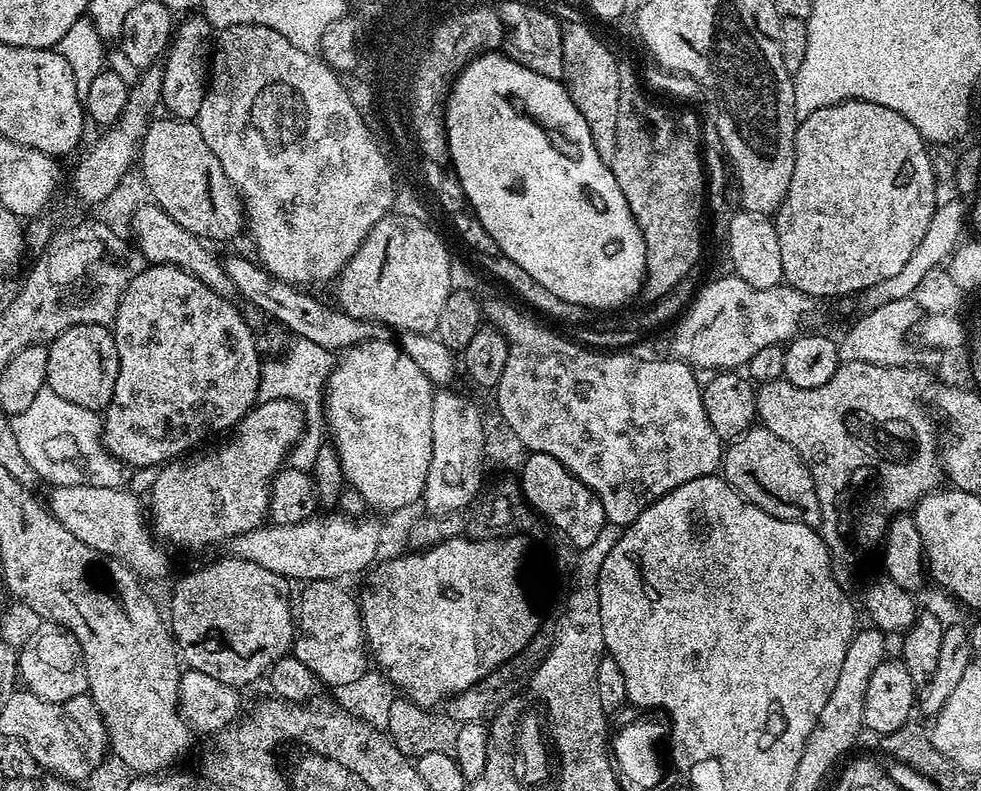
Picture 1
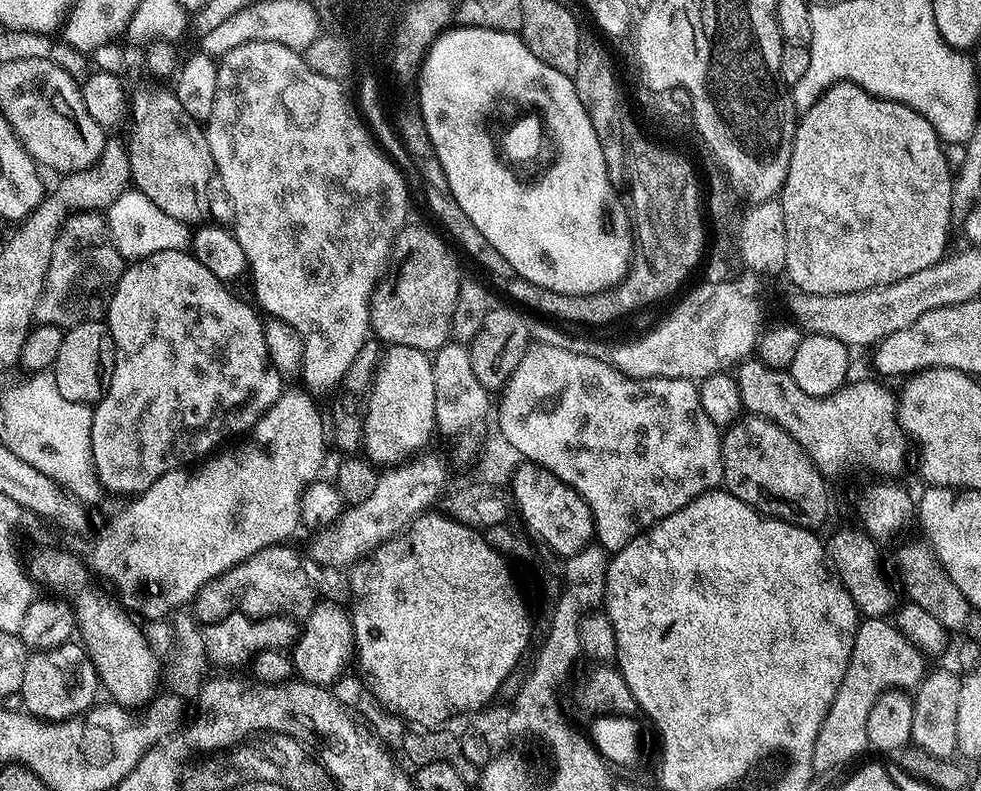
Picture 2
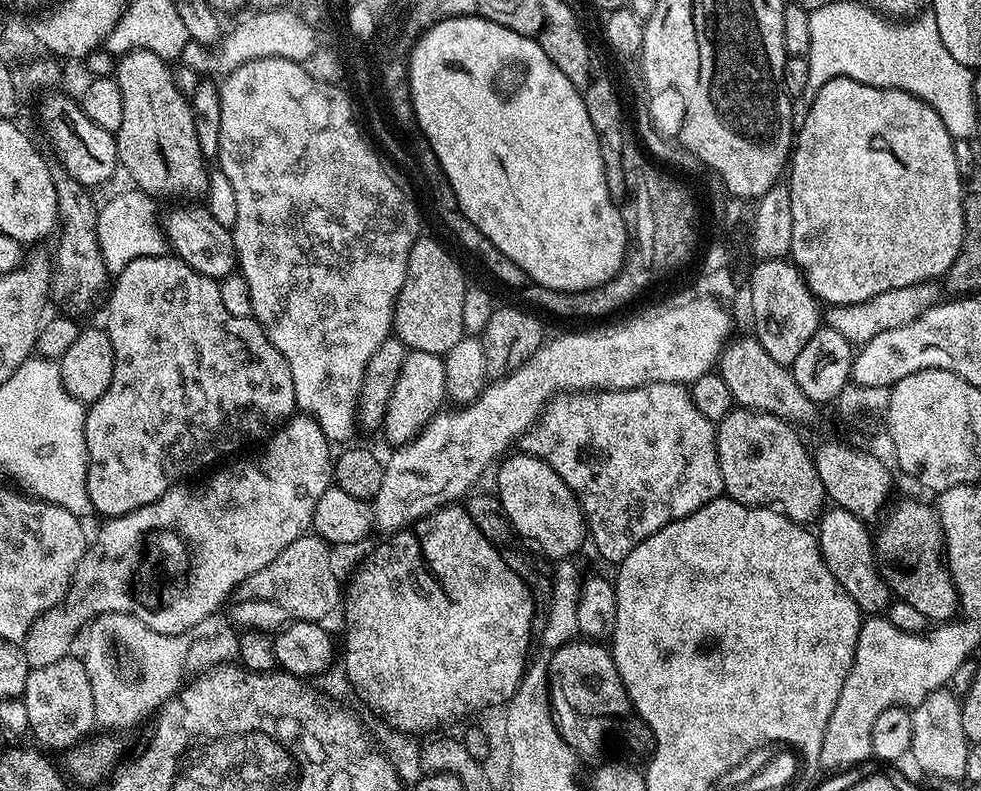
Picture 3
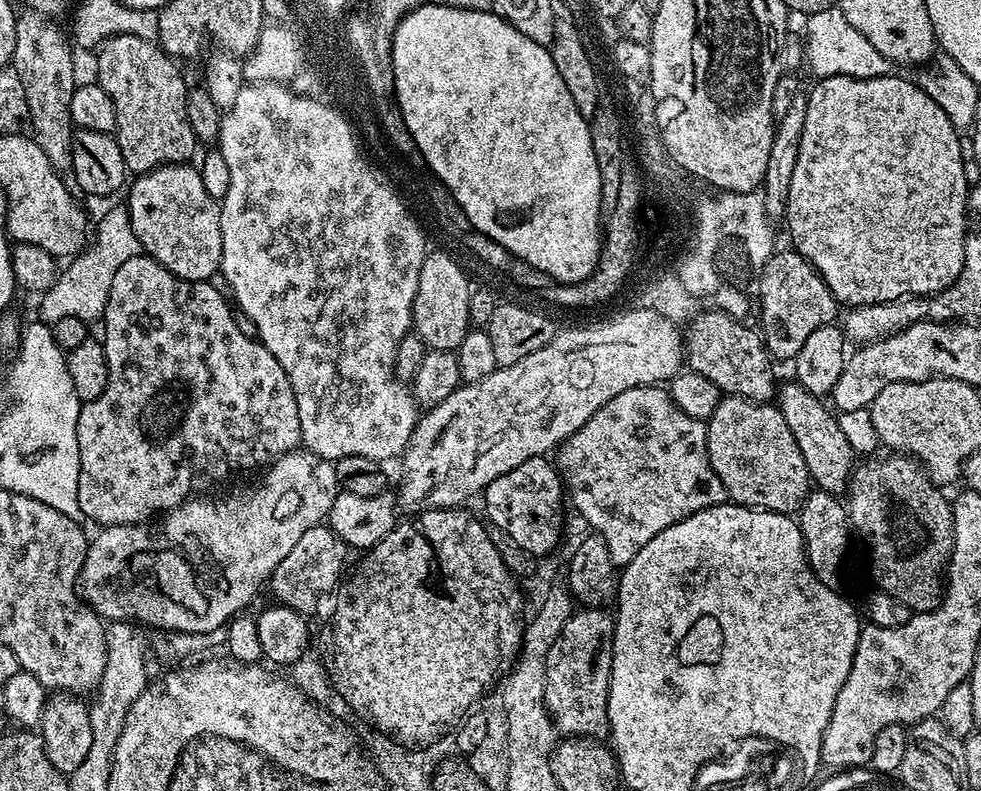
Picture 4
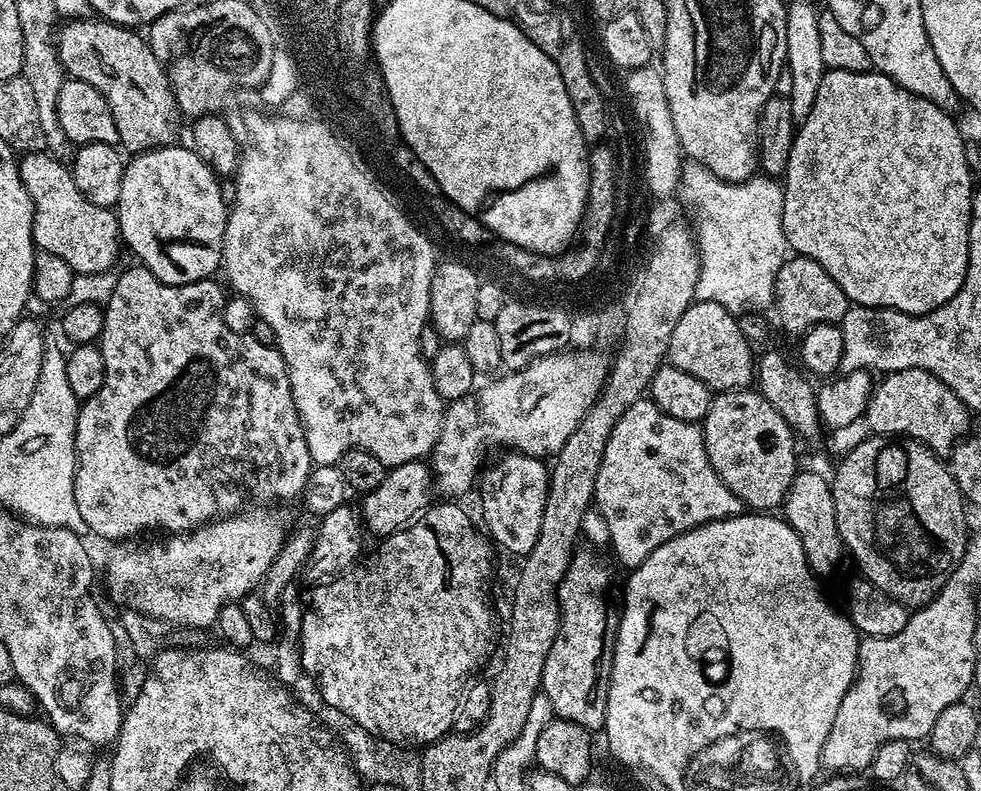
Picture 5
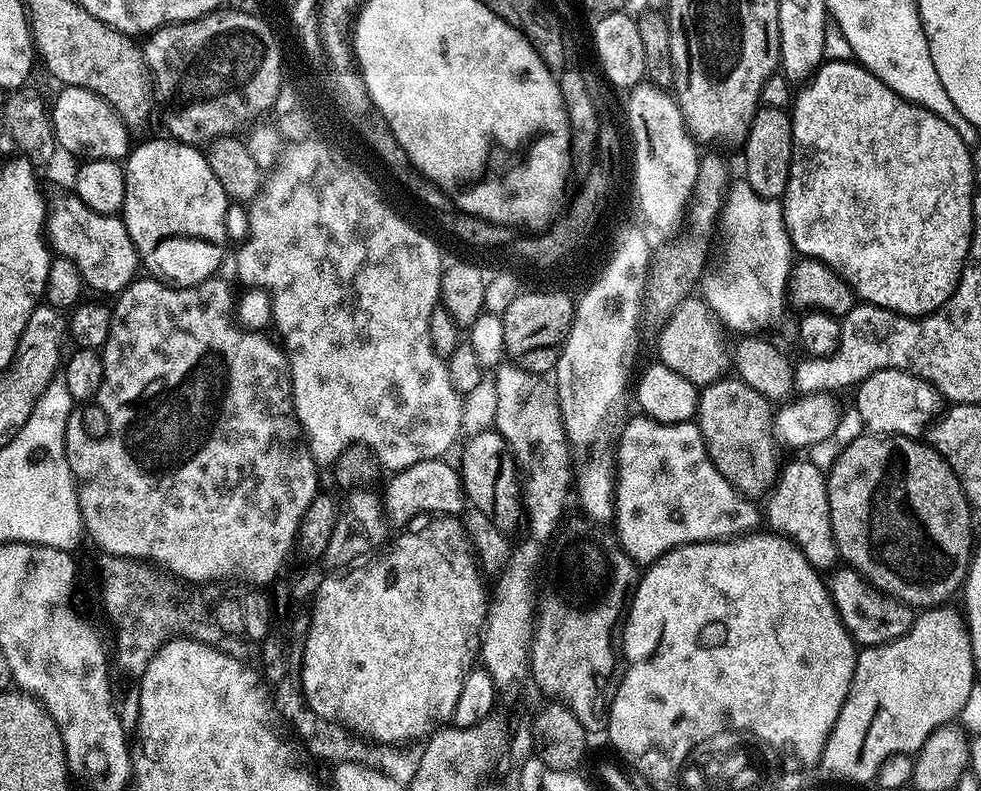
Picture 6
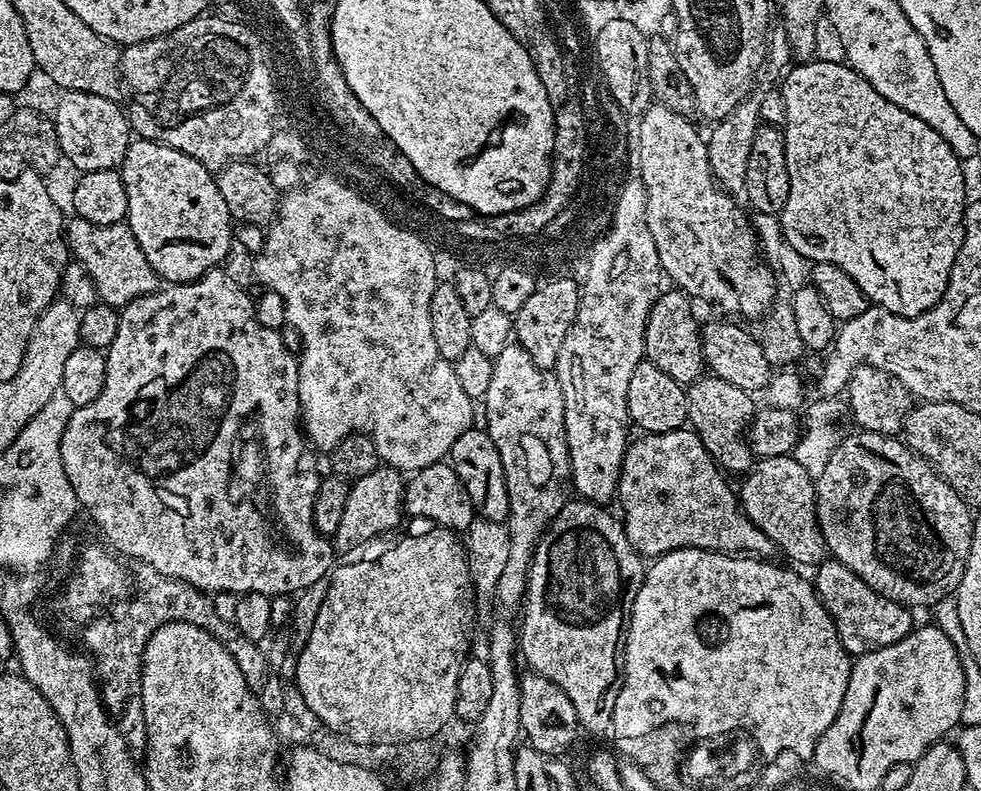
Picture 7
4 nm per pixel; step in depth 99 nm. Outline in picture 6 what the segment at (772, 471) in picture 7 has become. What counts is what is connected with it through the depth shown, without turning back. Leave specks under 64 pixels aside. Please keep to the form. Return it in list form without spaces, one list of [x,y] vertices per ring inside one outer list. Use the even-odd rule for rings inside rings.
[[[808,458],[792,460],[783,465],[779,477],[767,497],[766,524],[771,531],[791,540],[796,548],[817,570],[837,567],[838,553],[834,542],[834,530],[830,522],[830,498],[826,472],[812,464]]]

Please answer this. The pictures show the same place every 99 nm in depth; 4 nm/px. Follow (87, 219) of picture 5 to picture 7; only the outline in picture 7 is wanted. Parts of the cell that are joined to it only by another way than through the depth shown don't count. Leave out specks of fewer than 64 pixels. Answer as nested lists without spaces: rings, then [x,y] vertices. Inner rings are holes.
[[[73,215],[66,224],[66,239],[68,242],[68,251],[82,266],[86,266],[90,276],[94,278],[94,284],[100,295],[100,300],[105,304],[122,309],[134,298],[145,296],[155,292],[158,287],[158,277],[150,262],[146,260],[146,254],[142,254],[142,246],[138,246],[138,238],[128,228],[127,223],[119,224],[92,224],[86,218]]]

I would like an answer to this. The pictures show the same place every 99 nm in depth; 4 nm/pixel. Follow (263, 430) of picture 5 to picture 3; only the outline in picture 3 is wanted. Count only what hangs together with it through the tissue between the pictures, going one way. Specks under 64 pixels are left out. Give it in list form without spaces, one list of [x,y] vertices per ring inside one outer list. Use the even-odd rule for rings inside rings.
[[[175,254],[134,258],[115,277],[106,300],[106,305],[108,304],[106,331],[110,338],[110,346],[114,346],[114,378],[110,378],[110,387],[107,388],[106,394],[102,394],[102,398],[98,398],[98,402],[91,404],[84,413],[84,433],[88,451],[86,494],[90,496],[93,513],[101,512],[101,517],[104,518],[121,516],[162,498],[162,494],[166,494],[166,490],[170,490],[172,485],[181,483],[185,478],[192,478],[188,476],[202,471],[203,468],[211,469],[220,462],[215,460],[220,460],[223,456],[235,457],[239,453],[236,452],[239,448],[244,448],[255,440],[267,441],[268,437],[297,411],[294,378],[290,378],[290,366],[286,358],[269,342],[264,327],[251,315],[235,316],[228,309],[228,304],[220,293],[220,287],[221,285],[211,276],[202,275],[178,259]]]

